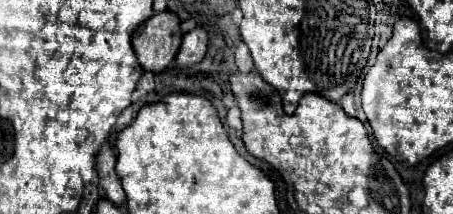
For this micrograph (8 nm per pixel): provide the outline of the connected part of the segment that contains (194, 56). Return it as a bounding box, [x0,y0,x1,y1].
[176,28,208,66]

